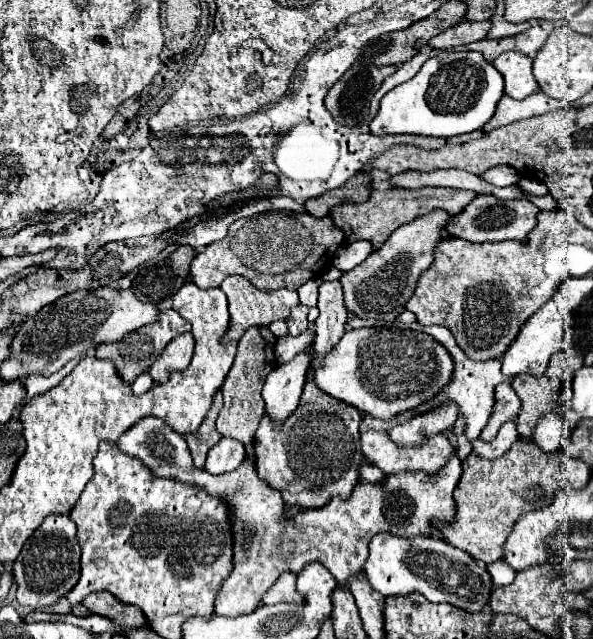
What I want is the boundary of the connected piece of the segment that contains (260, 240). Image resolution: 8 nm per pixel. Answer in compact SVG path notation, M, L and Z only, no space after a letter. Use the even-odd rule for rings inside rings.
M293 211L259 213L253 217L237 219L229 227L225 239L207 245L207 249L191 261L189 275L191 275L191 281L195 285L199 285L201 289L219 287L227 275L243 275L261 291L273 291L279 287L299 289L305 281L317 279L321 273L325 273L325 269L331 265L333 255L341 243L343 243L343 233L341 233L341 229L333 227L333 221L329 217L317 219L309 213L293 213Z

